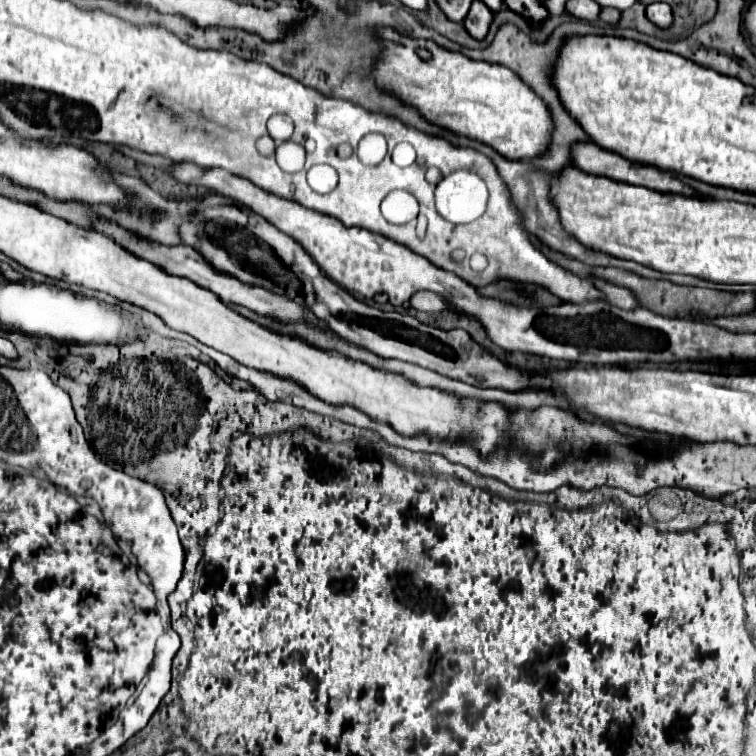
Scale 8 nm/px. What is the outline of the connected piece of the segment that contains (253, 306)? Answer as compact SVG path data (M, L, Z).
M94 216L92 218L92 224L94 224L94 232L102 234L102 236L108 236L112 238L118 246L122 246L124 250L128 250L130 254L142 258L142 260L148 260L152 264L158 264L158 268L166 270L168 274L174 274L174 276L182 276L182 278L188 278L188 280L194 280L194 284L214 292L224 304L238 304L238 306L246 306L250 308L252 312L256 314L262 314L262 316L270 316L274 320L280 320L280 322L294 322L298 318L306 318L306 320L312 320L312 322L320 322L314 314L310 314L310 310L302 308L302 306L296 306L292 300L288 300L286 296L278 296L278 294L272 294L272 292L264 292L264 288L256 288L256 286L250 286L250 284L240 284L240 280L232 278L230 274L226 272L218 272L214 270L210 264L206 264L206 260L190 246L186 244L178 244L178 246L164 246L164 244L158 244L154 240L148 240L144 236L138 236L130 230L124 230L120 228L116 222L110 222L110 220L104 220L100 216Z

